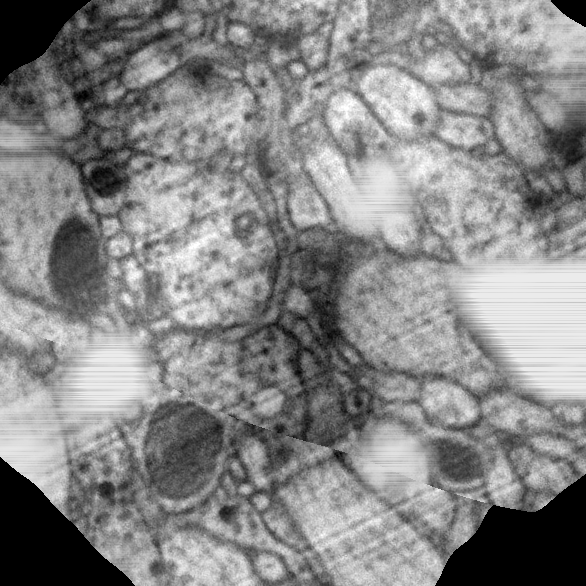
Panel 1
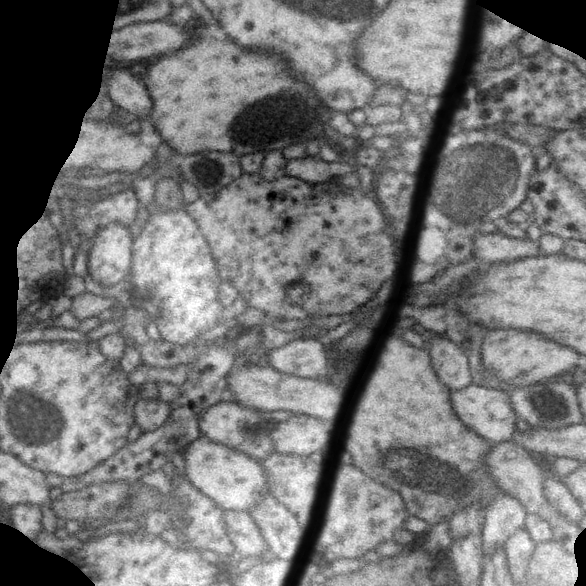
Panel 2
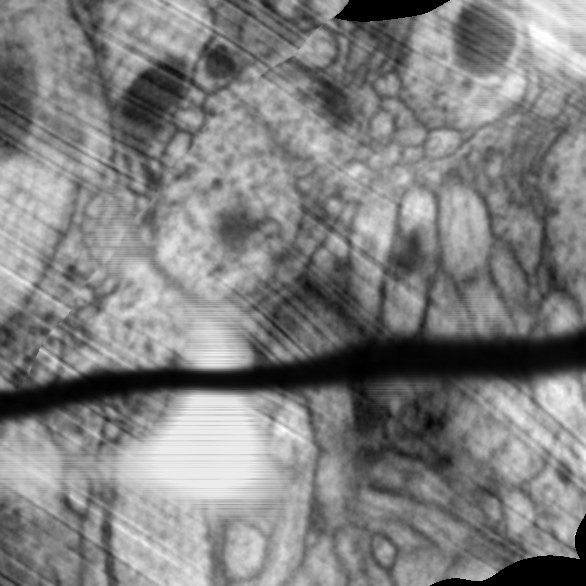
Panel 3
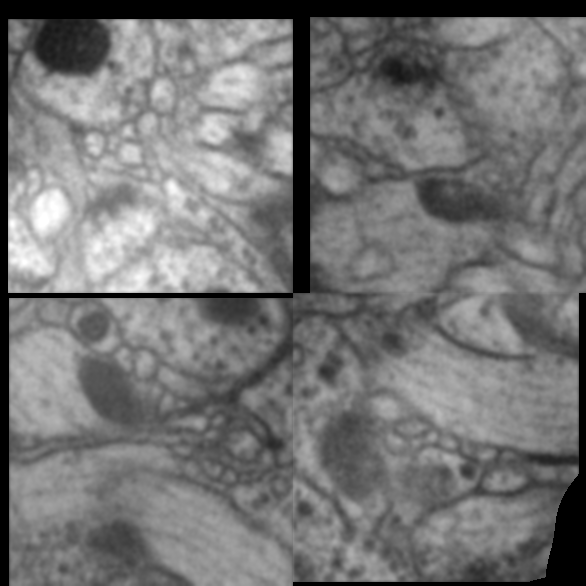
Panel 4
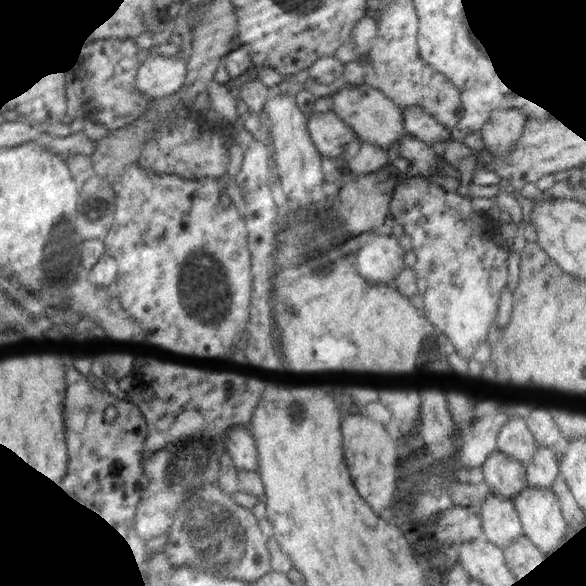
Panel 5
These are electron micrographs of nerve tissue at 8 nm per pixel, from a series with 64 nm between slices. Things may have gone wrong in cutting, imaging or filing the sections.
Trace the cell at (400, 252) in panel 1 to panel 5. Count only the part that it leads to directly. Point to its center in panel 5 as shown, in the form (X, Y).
(380, 260)

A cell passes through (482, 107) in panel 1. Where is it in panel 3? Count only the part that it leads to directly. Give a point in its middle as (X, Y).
(502, 267)

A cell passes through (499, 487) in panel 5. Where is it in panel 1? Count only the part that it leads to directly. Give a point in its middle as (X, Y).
(544, 477)

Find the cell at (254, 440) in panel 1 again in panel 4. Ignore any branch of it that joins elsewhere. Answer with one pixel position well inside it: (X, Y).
(381, 406)

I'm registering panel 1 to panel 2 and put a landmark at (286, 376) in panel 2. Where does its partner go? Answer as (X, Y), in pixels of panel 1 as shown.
(317, 182)

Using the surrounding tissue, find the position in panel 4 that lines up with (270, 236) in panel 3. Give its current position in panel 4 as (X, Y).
(233, 279)

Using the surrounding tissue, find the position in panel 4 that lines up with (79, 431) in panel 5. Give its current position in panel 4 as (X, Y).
(268, 521)

